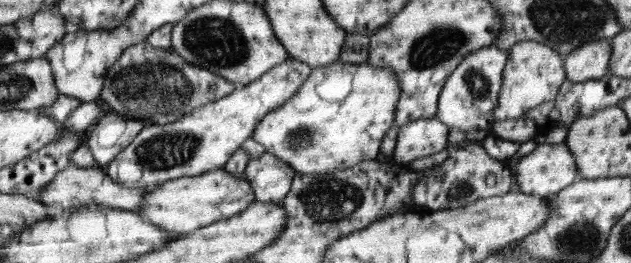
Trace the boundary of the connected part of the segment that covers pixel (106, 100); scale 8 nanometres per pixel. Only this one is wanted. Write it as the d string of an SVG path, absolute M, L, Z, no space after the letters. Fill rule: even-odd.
M145 40L127 48L117 62L108 69L107 75L104 75L104 86L99 99L110 112L143 120L145 123L166 125L178 121L182 116L192 112L193 109L203 107L204 104L230 95L236 87L238 86L235 83L220 77L219 74L192 65L191 62L173 51L157 48ZM211 83L215 84L216 92L208 91Z

